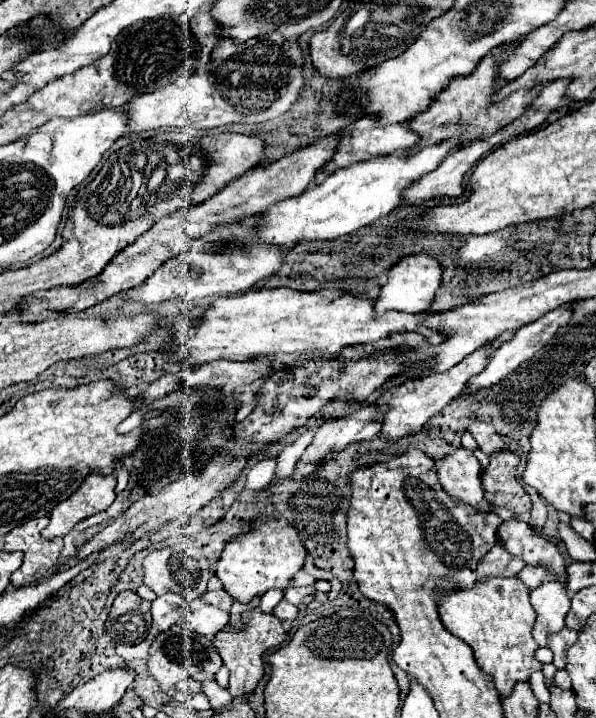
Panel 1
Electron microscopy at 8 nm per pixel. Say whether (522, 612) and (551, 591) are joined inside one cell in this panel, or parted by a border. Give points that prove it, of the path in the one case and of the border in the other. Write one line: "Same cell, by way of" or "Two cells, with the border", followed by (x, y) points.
Two cells, with the border (531, 591), (529, 593), (530, 602), (532, 603), (532, 606), (535, 610), (535, 621), (533, 621), (532, 634), (534, 640), (538, 643), (539, 647)

